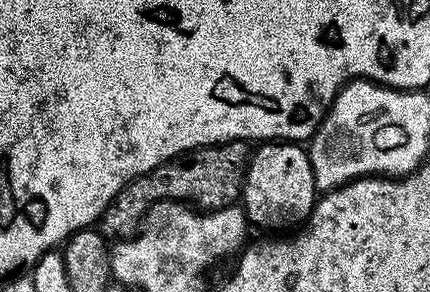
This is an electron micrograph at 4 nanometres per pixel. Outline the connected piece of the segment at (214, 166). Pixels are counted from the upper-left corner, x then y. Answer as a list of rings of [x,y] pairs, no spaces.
[[[227,140],[224,144],[209,144],[207,148],[194,148],[190,152],[184,152],[181,156],[175,156],[165,164],[158,165],[153,172],[147,176],[139,176],[137,180],[131,180],[112,199],[112,205],[106,209],[104,215],[98,221],[99,231],[108,238],[131,238],[136,235],[145,219],[146,213],[157,200],[175,200],[189,206],[195,206],[200,210],[211,210],[214,208],[231,208],[241,199],[244,191],[244,176],[248,172],[250,152],[245,141]]]

